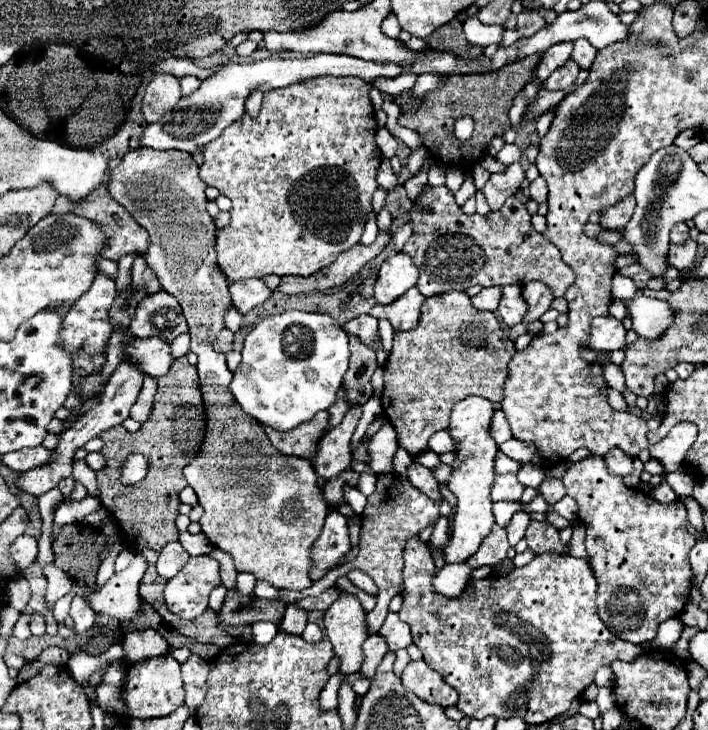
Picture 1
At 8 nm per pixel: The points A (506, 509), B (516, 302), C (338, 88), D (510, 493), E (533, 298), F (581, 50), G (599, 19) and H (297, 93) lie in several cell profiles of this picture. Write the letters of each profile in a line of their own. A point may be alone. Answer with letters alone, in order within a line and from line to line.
A
B
C H
D
E
F
G

